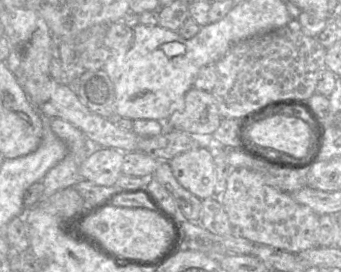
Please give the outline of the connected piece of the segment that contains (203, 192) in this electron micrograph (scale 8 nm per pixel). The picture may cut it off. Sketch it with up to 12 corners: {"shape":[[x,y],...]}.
{"shape":[[213,147],[176,155],[175,178],[200,200],[215,195]]}

